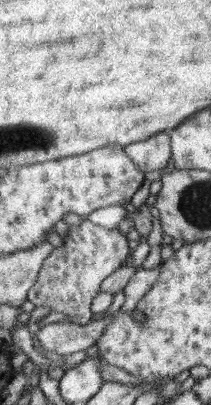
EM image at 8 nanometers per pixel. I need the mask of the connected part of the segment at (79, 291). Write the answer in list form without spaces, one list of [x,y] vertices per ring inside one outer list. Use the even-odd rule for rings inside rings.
[[[82,216],[78,226],[69,226],[68,234],[63,236],[62,246],[54,248],[52,253],[44,258],[27,300],[36,307],[46,306],[51,311],[60,312],[62,316],[68,317],[69,323],[91,323],[97,318],[92,314],[92,301],[99,294],[100,284],[126,264],[131,254],[128,241],[119,229],[108,230]]]

